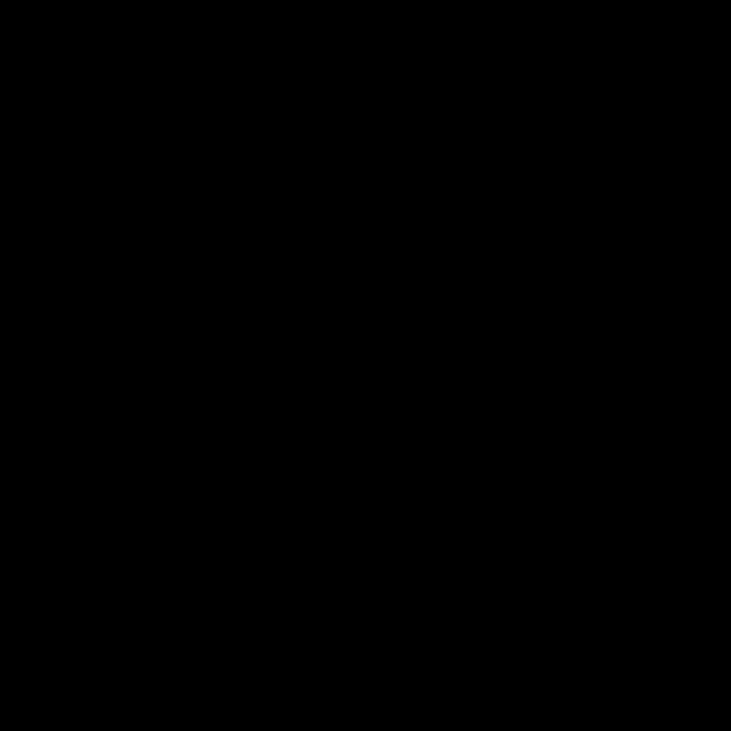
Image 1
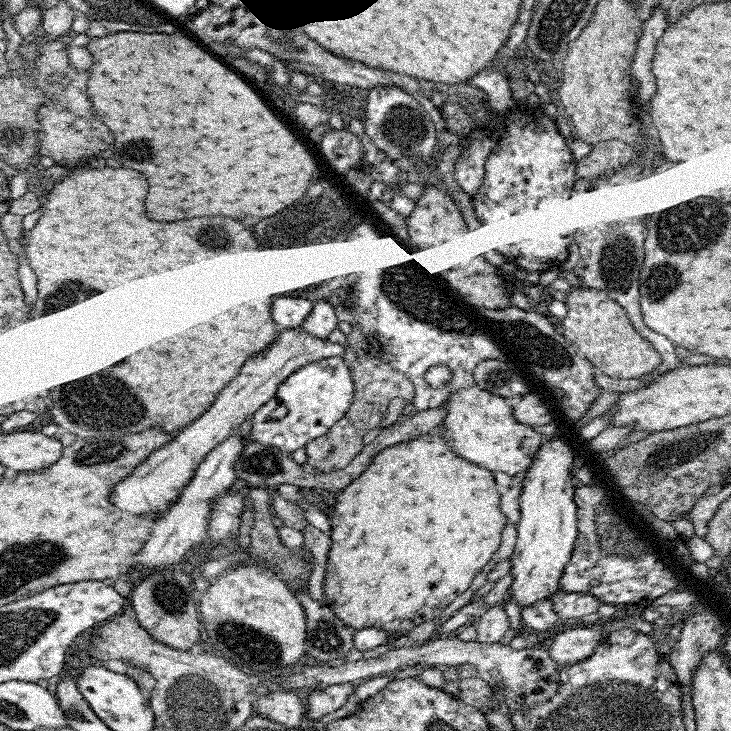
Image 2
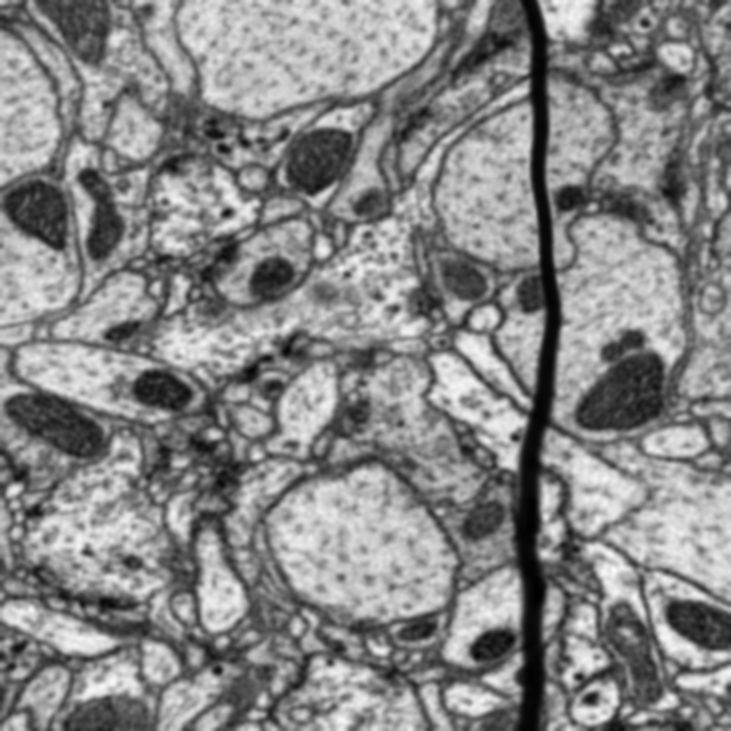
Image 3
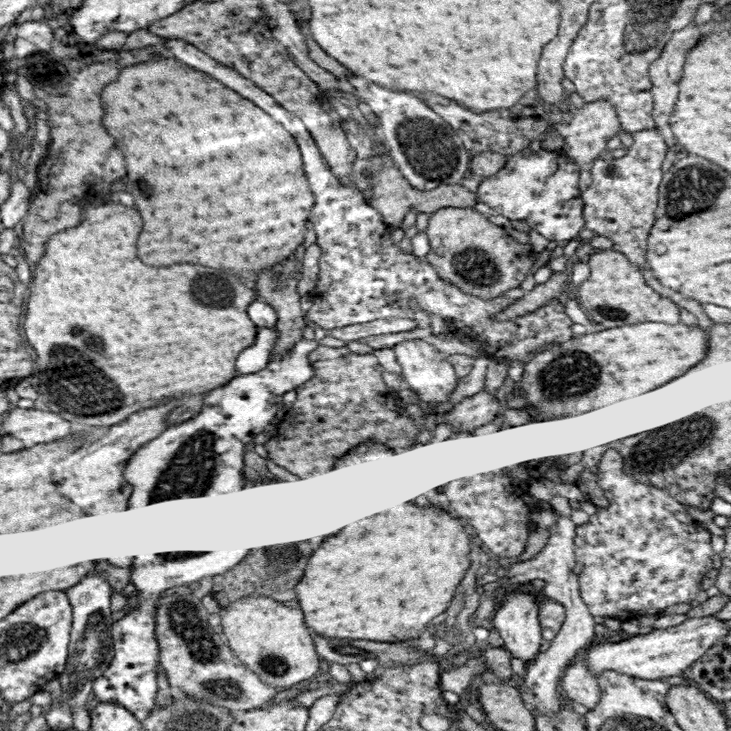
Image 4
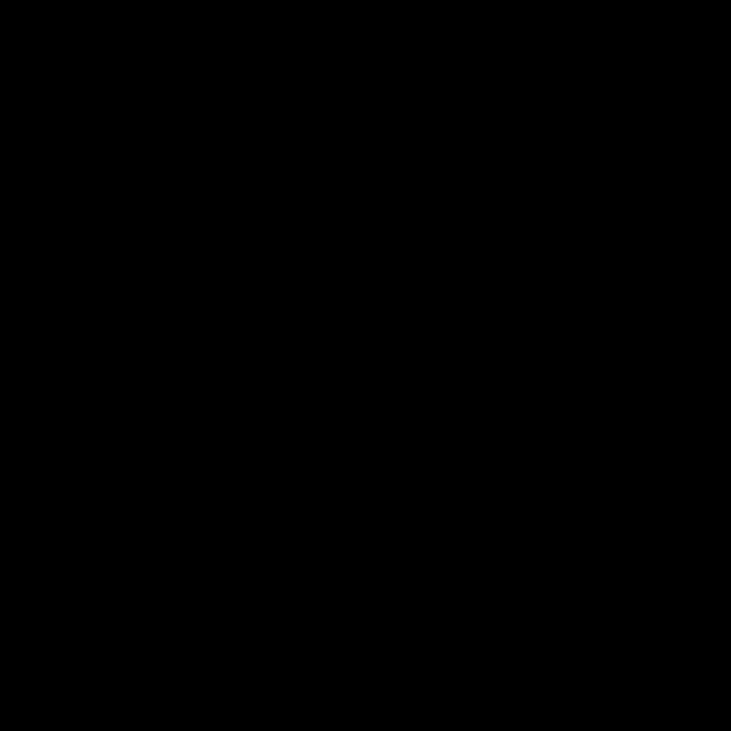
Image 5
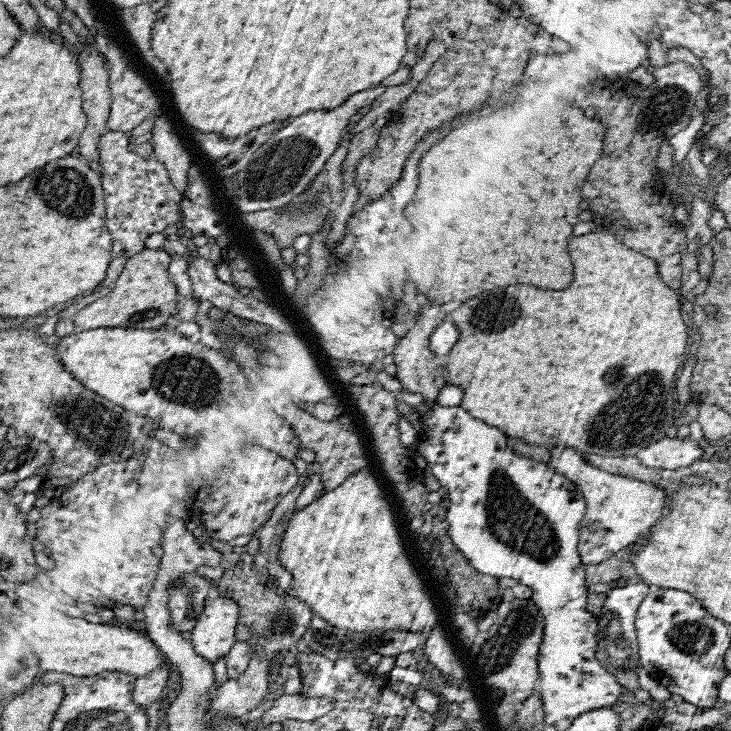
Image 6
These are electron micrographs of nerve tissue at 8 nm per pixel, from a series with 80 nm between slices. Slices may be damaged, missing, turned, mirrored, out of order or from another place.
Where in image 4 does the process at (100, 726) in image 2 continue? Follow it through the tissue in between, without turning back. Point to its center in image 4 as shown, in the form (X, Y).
(90, 653)

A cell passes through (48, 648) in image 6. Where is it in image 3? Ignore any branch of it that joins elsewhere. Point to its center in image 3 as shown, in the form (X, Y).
(72, 637)

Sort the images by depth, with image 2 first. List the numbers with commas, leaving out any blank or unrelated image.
2, 3, 4, 6

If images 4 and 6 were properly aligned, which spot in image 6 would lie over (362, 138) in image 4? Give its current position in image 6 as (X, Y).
(356, 152)

